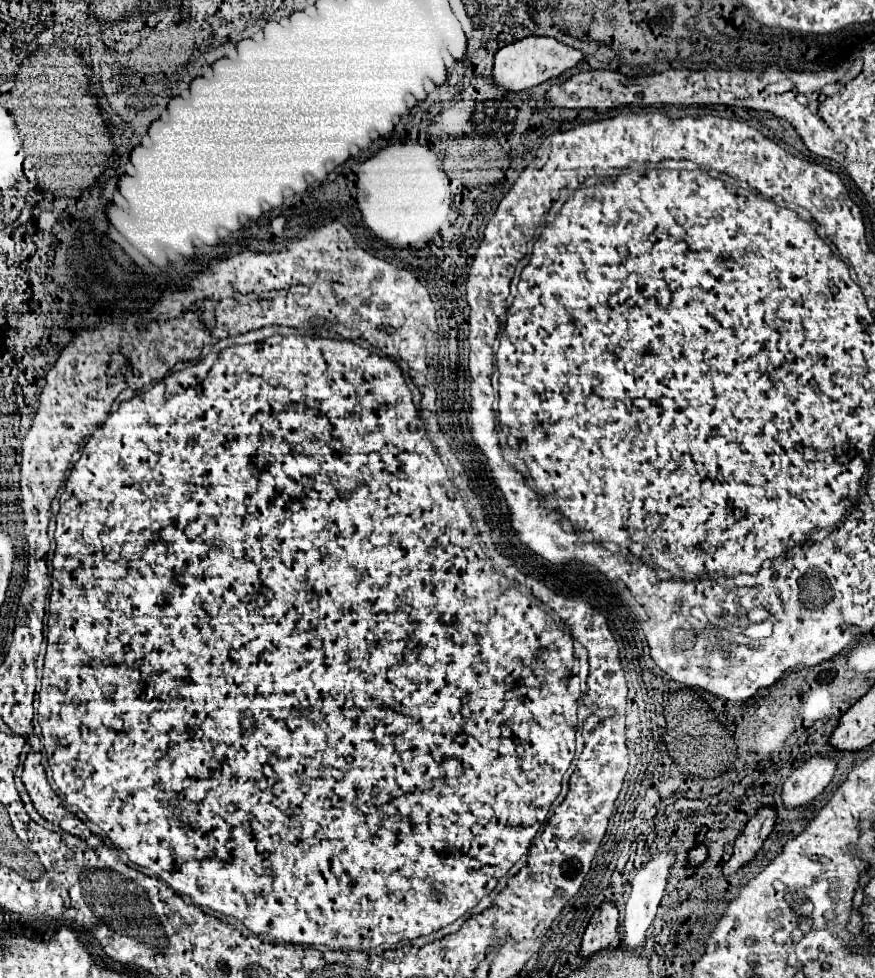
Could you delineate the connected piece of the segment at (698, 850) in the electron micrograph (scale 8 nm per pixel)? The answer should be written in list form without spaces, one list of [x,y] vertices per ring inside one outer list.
[[[699,844],[699,846],[695,846],[691,852],[689,852],[689,866],[699,866],[703,860],[707,858],[707,848],[703,846],[703,844]]]

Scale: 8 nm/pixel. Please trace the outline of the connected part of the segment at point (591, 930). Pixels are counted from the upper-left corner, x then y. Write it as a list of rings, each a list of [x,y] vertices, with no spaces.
[[[605,900],[591,916],[589,926],[583,936],[581,954],[591,956],[603,948],[607,948],[613,940],[617,940],[619,928],[619,912],[611,900]]]

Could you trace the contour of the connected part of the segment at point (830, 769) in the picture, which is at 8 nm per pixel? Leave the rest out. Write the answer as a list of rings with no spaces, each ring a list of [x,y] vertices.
[[[811,756],[805,764],[793,770],[783,784],[783,802],[787,808],[809,804],[833,780],[837,760],[833,756]]]

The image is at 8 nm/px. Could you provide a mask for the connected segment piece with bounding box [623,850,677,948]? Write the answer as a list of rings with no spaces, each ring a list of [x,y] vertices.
[[[675,850],[661,852],[657,858],[649,860],[649,862],[635,874],[635,878],[631,880],[631,894],[629,894],[629,900],[627,900],[625,920],[623,920],[625,942],[627,942],[631,948],[639,946],[639,944],[645,940],[647,928],[651,926],[651,922],[653,922],[653,918],[655,918],[655,914],[657,914],[657,908],[659,908],[663,890],[665,890],[667,880],[669,880],[669,870],[671,870],[671,866],[675,864],[675,860],[677,860],[677,852],[675,852]]]

